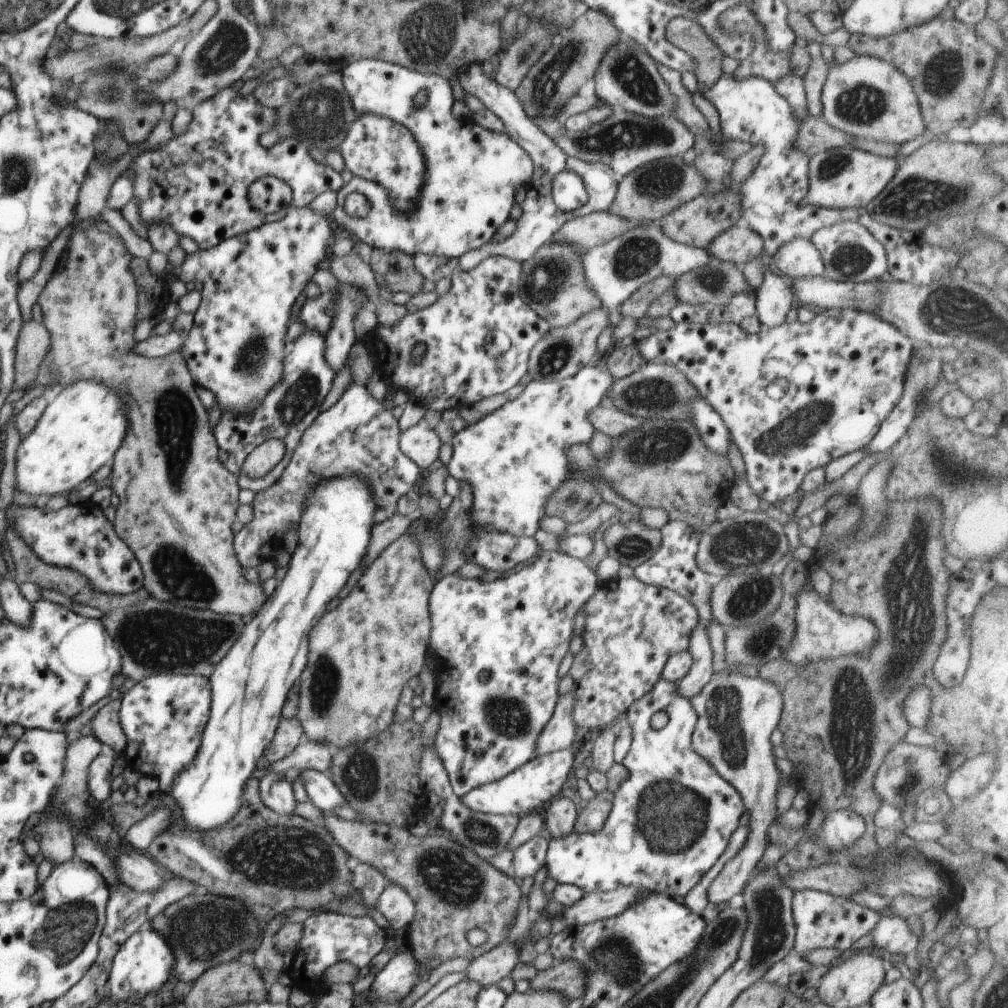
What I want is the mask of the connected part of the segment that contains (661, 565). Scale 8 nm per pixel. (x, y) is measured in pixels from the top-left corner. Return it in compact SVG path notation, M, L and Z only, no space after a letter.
M680 520L670 521L661 531L662 544L660 549L650 560L646 560L644 564L634 568L633 577L639 579L643 584L670 588L670 590L682 594L682 596L688 598L698 608L701 621L707 624L713 619L710 610L710 596L713 589L710 588L710 584L706 580L708 578L707 574L700 570L696 563L701 532Z

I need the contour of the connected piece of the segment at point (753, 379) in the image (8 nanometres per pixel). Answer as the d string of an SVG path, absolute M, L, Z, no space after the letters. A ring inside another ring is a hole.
M832 308L817 311L817 315L808 324L796 321L792 324L784 323L776 328L762 327L760 332L750 334L745 332L738 324L730 322L713 321L712 323L684 322L676 323L670 330L648 332L645 337L636 338L635 346L640 356L646 361L657 361L672 364L692 384L697 392L708 400L708 404L718 410L722 420L726 422L732 439L742 454L746 465L747 482L752 491L764 506L782 504L788 496L799 495L804 476L819 467L826 467L828 463L841 456L856 452L866 447L882 427L886 416L893 412L896 404L904 392L904 377L907 372L914 342L901 334L894 325L882 320L872 312L860 312L854 308Z

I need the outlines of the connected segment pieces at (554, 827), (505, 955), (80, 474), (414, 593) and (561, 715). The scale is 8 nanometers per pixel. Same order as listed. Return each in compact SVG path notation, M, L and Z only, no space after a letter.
M559 795L544 808L544 821L552 837L561 838L574 831L577 810L572 800Z
M508 940L502 941L492 950L472 960L466 970L466 978L479 982L482 988L497 985L502 978L510 976L518 964L520 964L518 946Z
M78 380L66 388L61 388L49 399L48 406L37 421L36 428L25 436L19 445L15 469L16 490L34 496L67 495L85 485L90 476L104 466L122 446L122 440L128 430L128 420L122 412L120 396L96 380Z
M408 533L392 541L377 557L372 561L372 564L366 568L366 572L360 576L354 588L350 588L350 592L346 592L344 600L338 600L338 604L334 604L334 608L330 608L330 612L325 614L309 634L309 652L307 660L314 666L306 666L302 676L300 676L299 688L299 711L297 719L302 723L304 729L304 736L313 741L327 740L331 742L337 749L344 748L347 744L363 741L370 737L375 737L383 732L383 730L392 724L392 718L396 706L399 704L398 700L404 686L407 686L408 680L419 676L423 665L426 662L427 652L429 652L429 640L431 637L431 618L429 615L429 598L435 585L434 578L432 578L426 567L422 564L419 544L417 543L417 536L413 533Z
M573 692L559 696L552 718L536 740L535 757L572 747L577 728L572 716L574 704L576 696Z

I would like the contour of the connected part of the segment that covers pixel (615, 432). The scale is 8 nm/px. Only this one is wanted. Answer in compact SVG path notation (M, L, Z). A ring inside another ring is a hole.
M608 401L594 408L588 414L588 420L590 420L590 424L592 424L595 431L610 436L610 439L624 436L624 432L642 426L643 421L643 419L637 418L635 415L616 409Z

